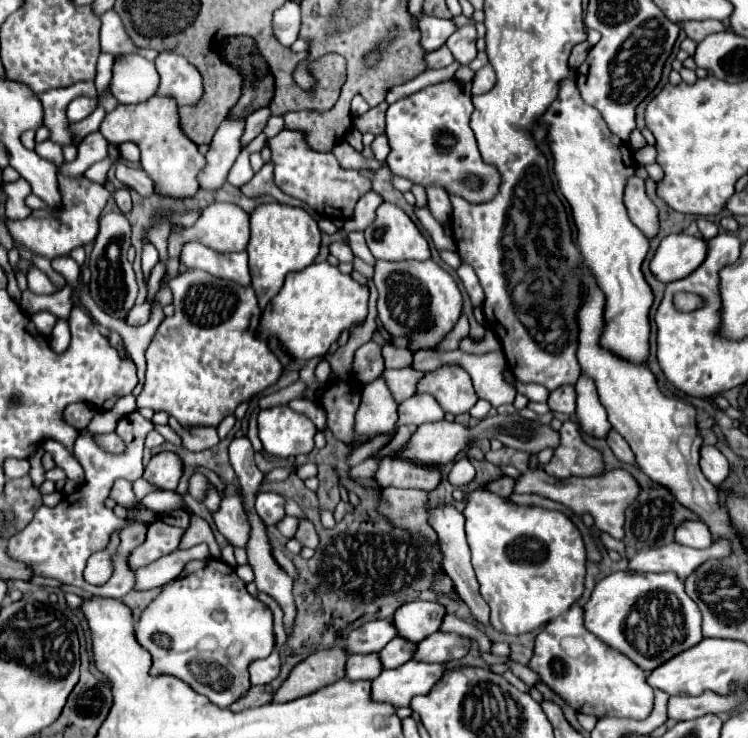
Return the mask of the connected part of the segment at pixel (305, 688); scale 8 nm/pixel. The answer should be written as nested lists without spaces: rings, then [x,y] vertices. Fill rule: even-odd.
[[[338,646],[314,652],[290,672],[274,694],[274,702],[290,702],[342,680],[346,676],[346,658],[348,652]]]

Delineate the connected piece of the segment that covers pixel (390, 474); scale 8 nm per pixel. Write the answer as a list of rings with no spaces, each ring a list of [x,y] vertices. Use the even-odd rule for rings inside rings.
[[[390,454],[382,458],[374,482],[380,488],[396,486],[396,488],[418,488],[430,492],[440,484],[440,470],[434,466],[412,466],[408,462],[392,458]]]

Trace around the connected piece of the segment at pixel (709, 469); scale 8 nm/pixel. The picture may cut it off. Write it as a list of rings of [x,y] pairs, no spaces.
[[[702,446],[700,448],[700,468],[702,468],[704,476],[714,486],[720,486],[730,472],[728,460],[724,458],[724,454],[716,446]]]

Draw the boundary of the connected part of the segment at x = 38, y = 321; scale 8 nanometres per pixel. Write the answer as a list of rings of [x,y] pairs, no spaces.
[[[36,312],[36,314],[32,316],[32,322],[34,322],[34,326],[38,328],[38,332],[42,332],[44,336],[50,336],[50,334],[52,334],[52,328],[54,328],[56,322],[58,322],[58,318],[56,318],[54,314],[50,314],[50,312]]]

